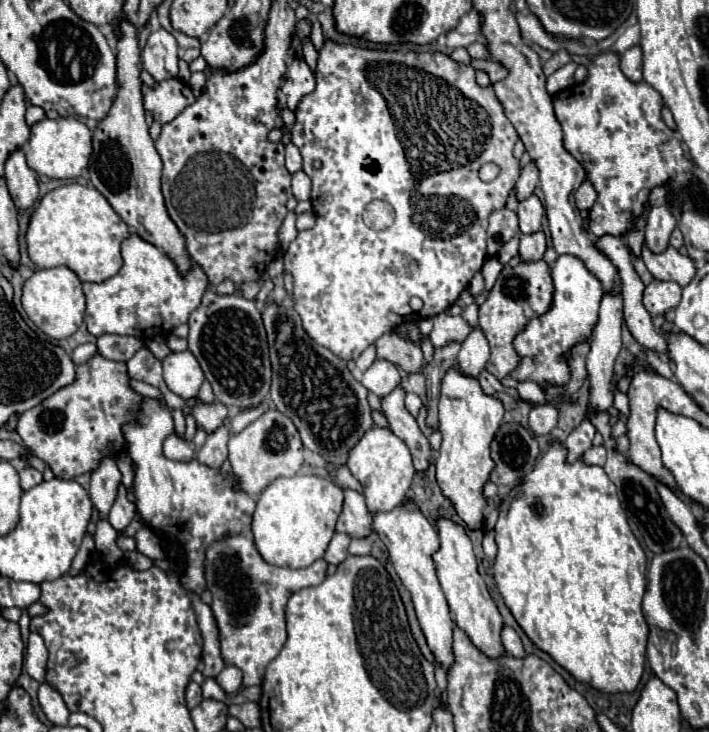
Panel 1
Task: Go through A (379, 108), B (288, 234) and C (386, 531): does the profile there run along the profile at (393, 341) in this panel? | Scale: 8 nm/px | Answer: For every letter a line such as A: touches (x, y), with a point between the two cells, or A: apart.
A: touches (382, 335)
B: apart
C: apart

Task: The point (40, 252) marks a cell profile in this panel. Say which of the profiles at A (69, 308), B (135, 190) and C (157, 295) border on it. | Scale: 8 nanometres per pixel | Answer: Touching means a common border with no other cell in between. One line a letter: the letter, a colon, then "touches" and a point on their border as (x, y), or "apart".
A: touches (66, 267)
B: touches (110, 205)
C: touches (120, 266)

